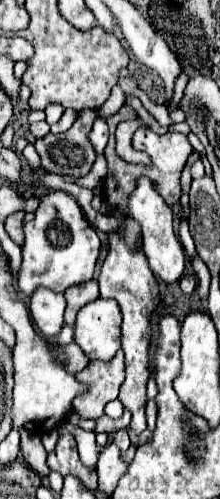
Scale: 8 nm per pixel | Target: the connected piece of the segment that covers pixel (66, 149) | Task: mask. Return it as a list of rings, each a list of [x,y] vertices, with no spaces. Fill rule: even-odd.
[[[83,110],[67,132],[39,138],[33,146],[41,158],[41,166],[53,174],[87,176],[95,162],[95,150],[89,142],[89,130],[95,118],[97,112]]]

